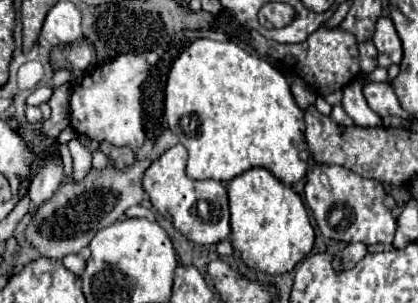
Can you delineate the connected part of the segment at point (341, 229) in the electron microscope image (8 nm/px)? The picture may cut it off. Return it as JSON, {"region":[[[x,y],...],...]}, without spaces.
{"region":[[[315,163],[305,183],[305,201],[313,211],[317,227],[329,239],[343,243],[393,243],[397,231],[397,219],[383,203],[385,189],[375,179],[365,179],[345,167]]]}

